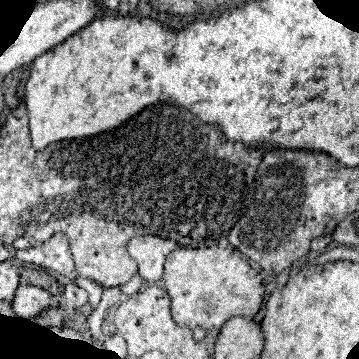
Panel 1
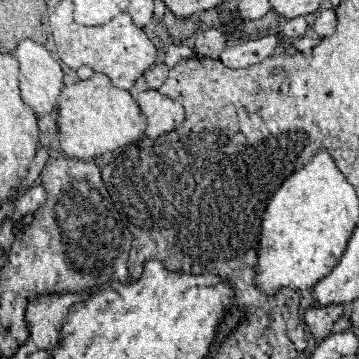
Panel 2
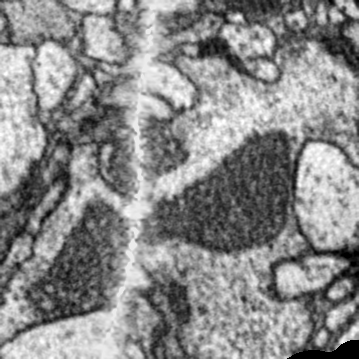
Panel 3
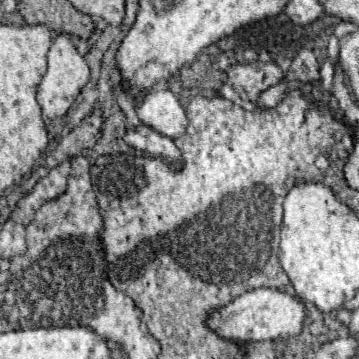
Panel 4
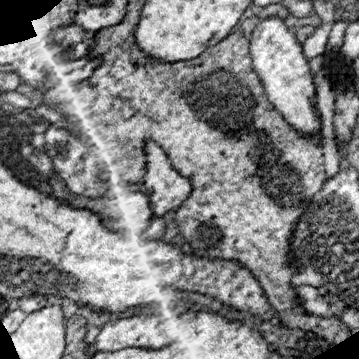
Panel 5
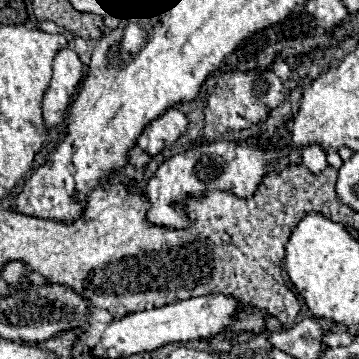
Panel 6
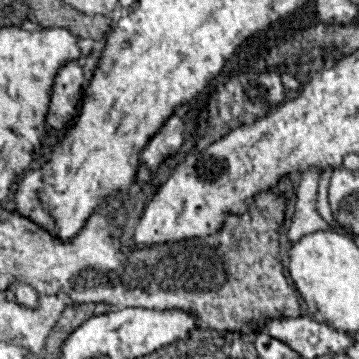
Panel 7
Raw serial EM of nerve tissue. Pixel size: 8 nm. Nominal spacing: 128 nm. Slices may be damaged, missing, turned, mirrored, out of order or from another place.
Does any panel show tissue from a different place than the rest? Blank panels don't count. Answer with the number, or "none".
none

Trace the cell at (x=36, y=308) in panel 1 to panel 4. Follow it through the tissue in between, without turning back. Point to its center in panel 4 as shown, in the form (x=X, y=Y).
(x=303, y=9)

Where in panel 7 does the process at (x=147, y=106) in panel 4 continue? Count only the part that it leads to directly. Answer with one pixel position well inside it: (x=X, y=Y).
(x=168, y=140)

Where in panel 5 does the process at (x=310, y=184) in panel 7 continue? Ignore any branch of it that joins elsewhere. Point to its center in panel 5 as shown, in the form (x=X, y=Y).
(x=75, y=70)

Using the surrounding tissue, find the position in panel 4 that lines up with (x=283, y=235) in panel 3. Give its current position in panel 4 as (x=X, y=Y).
(x=266, y=270)

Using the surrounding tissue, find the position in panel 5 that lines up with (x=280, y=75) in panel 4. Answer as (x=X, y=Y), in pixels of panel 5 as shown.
(x=47, y=133)

